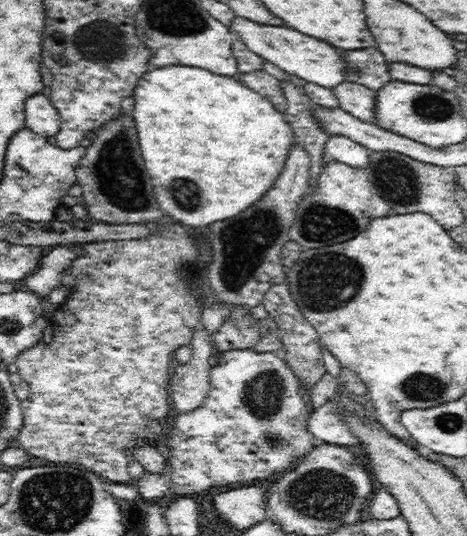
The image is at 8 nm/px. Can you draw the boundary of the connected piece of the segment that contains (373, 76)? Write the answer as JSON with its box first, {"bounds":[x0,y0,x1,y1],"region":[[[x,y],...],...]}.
{"bounds":[341,48,392,91],"region":[[[377,48],[341,51],[345,61],[345,80],[365,85],[378,91],[386,82],[392,80],[389,76],[389,65],[385,55]]]}

